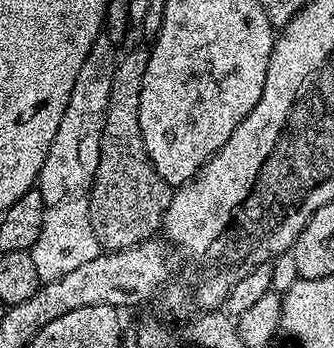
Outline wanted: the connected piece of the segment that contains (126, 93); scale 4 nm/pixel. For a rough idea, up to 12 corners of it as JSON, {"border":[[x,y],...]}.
{"border":[[147,51],[117,59],[88,191],[103,251],[153,239],[170,203],[140,136]]}

